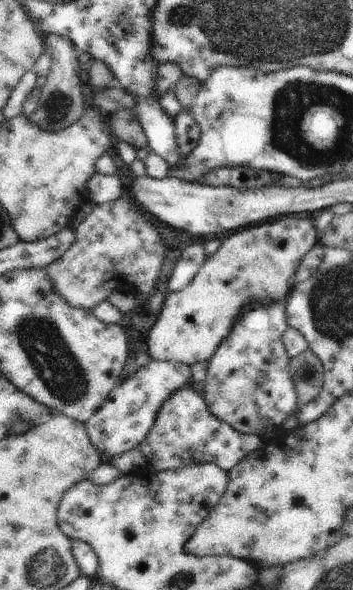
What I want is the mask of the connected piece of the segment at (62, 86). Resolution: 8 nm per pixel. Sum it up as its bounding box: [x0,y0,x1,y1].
[29,34,87,132]

